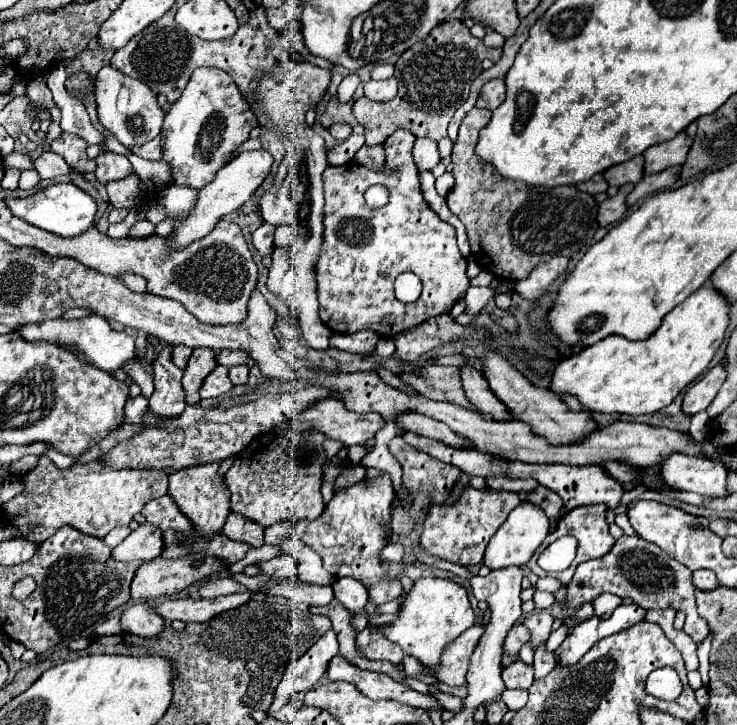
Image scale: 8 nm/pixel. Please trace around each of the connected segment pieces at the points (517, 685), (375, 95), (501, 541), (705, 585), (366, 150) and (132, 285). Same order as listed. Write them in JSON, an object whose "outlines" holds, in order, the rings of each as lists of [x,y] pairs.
{"outlines":[[[[517,661],[503,669],[502,678],[507,689],[528,690],[534,682],[534,668]]],[[[385,79],[381,81],[370,80],[365,83],[365,97],[371,101],[391,101],[391,97],[397,94],[397,79]]],[[[521,501],[519,507],[513,509],[513,513],[507,517],[507,521],[501,525],[501,529],[491,537],[487,549],[485,549],[485,565],[489,569],[501,569],[501,567],[511,567],[511,565],[523,565],[522,570],[530,580],[531,587],[535,589],[539,579],[526,565],[527,561],[533,557],[535,549],[543,543],[543,539],[549,533],[549,519],[545,517],[543,509],[539,505],[531,505],[531,501]]],[[[697,569],[697,571],[693,571],[691,579],[697,589],[715,589],[719,585],[717,577],[715,577],[715,573],[711,573],[711,569]]],[[[363,145],[357,153],[355,153],[355,163],[365,165],[369,169],[381,169],[385,163],[385,153],[383,153],[383,145]]],[[[125,273],[119,276],[120,279],[126,284],[126,286],[134,292],[143,293],[146,292],[146,280],[132,273]]]]}

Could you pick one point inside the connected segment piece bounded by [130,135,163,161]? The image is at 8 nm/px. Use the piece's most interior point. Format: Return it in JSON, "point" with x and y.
{"point":[151,151]}

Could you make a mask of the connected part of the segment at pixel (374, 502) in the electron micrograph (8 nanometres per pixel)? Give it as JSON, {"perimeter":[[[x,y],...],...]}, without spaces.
{"perimeter":[[[381,473],[375,479],[363,479],[351,487],[337,489],[327,503],[325,511],[315,521],[283,521],[275,523],[265,529],[265,543],[279,545],[283,535],[293,535],[305,541],[311,549],[319,553],[323,559],[325,571],[329,571],[333,577],[353,577],[359,579],[367,591],[369,597],[381,605],[387,603],[403,593],[403,587],[399,581],[383,579],[385,569],[381,567],[379,551],[387,545],[389,535],[389,519],[391,519],[391,501],[395,497],[393,481],[387,477],[387,473]]]}

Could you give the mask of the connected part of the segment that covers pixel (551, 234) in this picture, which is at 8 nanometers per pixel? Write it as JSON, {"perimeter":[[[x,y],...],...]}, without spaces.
{"perimeter":[[[471,109],[461,127],[453,147],[453,177],[455,185],[447,195],[449,209],[461,219],[467,229],[471,255],[481,269],[491,271],[497,279],[521,281],[535,269],[537,263],[549,261],[555,255],[571,257],[593,241],[599,227],[599,203],[593,195],[577,187],[539,189],[521,181],[501,179],[489,165],[483,165],[475,155],[479,131],[489,123],[491,111]]]}

